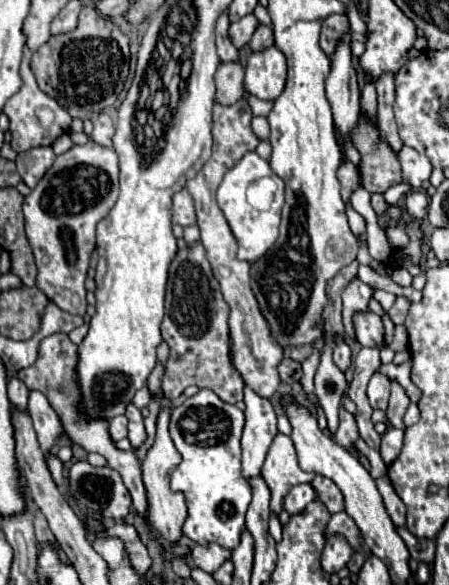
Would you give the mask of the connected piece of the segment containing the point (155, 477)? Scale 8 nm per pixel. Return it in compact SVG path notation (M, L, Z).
M161 408L159 416L157 416L157 434L155 434L155 442L149 448L145 460L141 462L143 466L143 482L147 488L147 498L149 498L149 524L153 524L163 538L177 542L181 538L181 526L185 522L185 514L187 514L187 506L185 506L185 498L181 492L173 492L169 486L169 478L173 474L173 470L177 468L177 464L181 462L181 454L177 452L177 448L173 446L173 440L169 436L169 416L171 416L171 408Z

